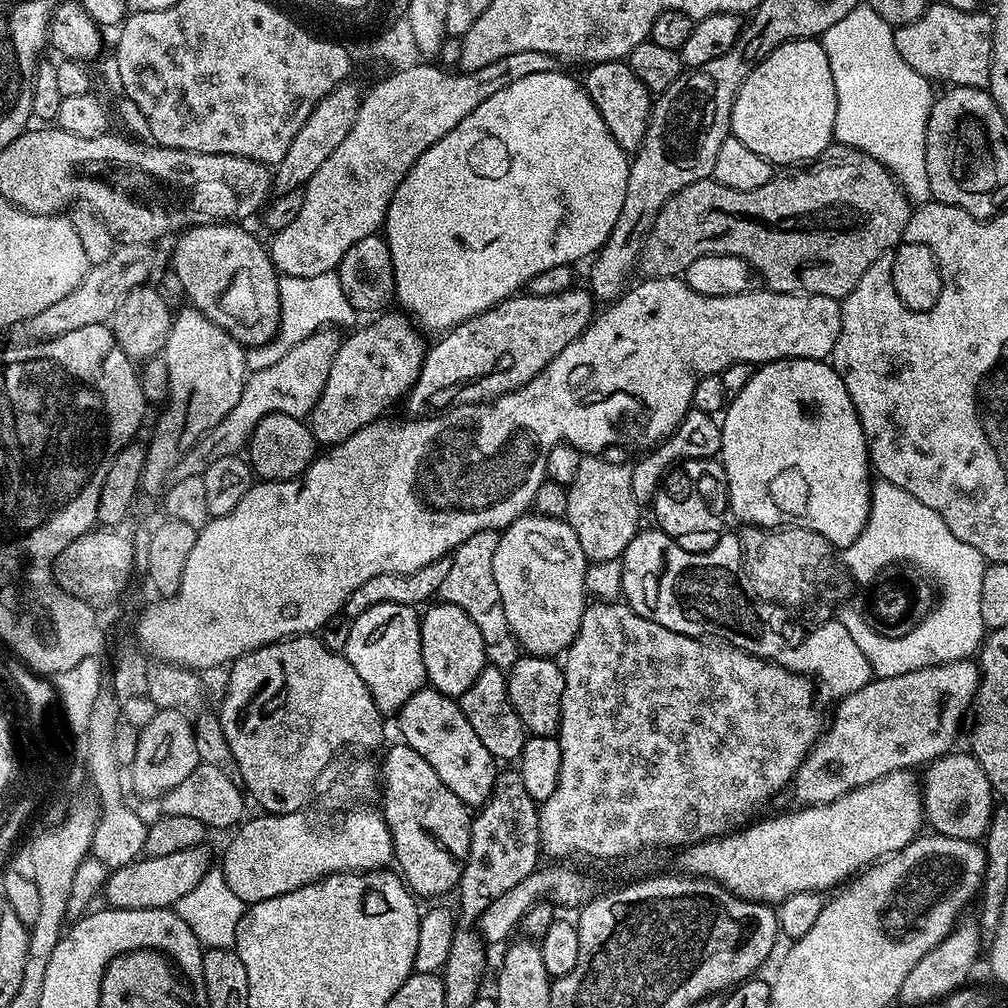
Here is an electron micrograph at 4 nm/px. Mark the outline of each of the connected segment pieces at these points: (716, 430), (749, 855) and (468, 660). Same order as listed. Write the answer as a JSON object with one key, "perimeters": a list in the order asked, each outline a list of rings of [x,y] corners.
{"perimeters":[[[[689,408],[682,418],[682,422],[675,428],[670,435],[660,441],[659,444],[647,449],[644,456],[637,464],[631,465],[630,486],[634,490],[634,502],[641,506],[651,505],[656,492],[660,488],[660,483],[665,476],[679,465],[682,460],[710,460],[720,455],[722,446],[722,424],[716,416],[706,414],[697,408]]],[[[912,770],[888,773],[829,804],[804,806],[796,810],[800,812],[788,812],[774,820],[764,820],[742,832],[733,831],[731,834],[693,843],[683,849],[685,852],[680,856],[679,871],[697,878],[713,880],[716,884],[721,884],[727,892],[732,892],[744,900],[757,900],[760,904],[779,906],[791,895],[803,892],[824,894],[827,888],[835,889],[843,885],[873,862],[887,858],[894,852],[904,851],[909,842],[916,839],[925,819],[922,784],[915,775],[917,773]]],[[[432,602],[423,609],[420,618],[422,634],[422,662],[426,662],[428,684],[437,688],[444,696],[459,698],[474,686],[478,674],[489,663],[489,649],[482,638],[482,630],[474,626],[474,621],[466,610],[443,602]]]]}

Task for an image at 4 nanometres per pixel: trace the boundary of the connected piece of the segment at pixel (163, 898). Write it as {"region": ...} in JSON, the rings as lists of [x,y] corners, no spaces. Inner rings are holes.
{"region":[[[207,847],[191,848],[178,854],[162,854],[161,856],[145,855],[121,868],[113,868],[108,873],[102,894],[109,908],[122,910],[142,910],[143,908],[172,908],[179,900],[186,898],[198,882],[213,867],[212,856]]]}

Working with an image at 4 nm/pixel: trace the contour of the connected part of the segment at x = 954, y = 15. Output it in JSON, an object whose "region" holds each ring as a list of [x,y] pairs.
{"region":[[[946,2],[929,3],[923,14],[914,22],[901,24],[894,31],[894,46],[902,58],[906,58],[906,66],[918,70],[928,81],[945,80],[945,85],[961,88],[987,89],[988,79],[992,73],[992,26],[994,20],[983,10],[967,12],[956,10]]]}

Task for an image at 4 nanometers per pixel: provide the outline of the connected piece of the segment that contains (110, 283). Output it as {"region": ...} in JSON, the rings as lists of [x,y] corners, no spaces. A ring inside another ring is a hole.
{"region":[[[120,244],[106,261],[91,265],[88,273],[82,278],[82,282],[78,282],[78,286],[74,286],[74,290],[70,290],[70,294],[66,294],[66,298],[58,298],[58,302],[54,302],[54,306],[46,306],[46,310],[38,310],[38,314],[34,314],[29,320],[21,320],[19,324],[15,325],[15,343],[24,346],[29,342],[53,340],[70,330],[82,330],[82,326],[107,325],[111,321],[114,310],[118,310],[118,302],[122,302],[122,298],[126,298],[126,294],[130,294],[130,290],[145,287],[151,281],[148,279],[159,270],[160,263],[163,260],[165,263],[165,253],[163,256],[158,249],[159,247],[150,244]]]}

